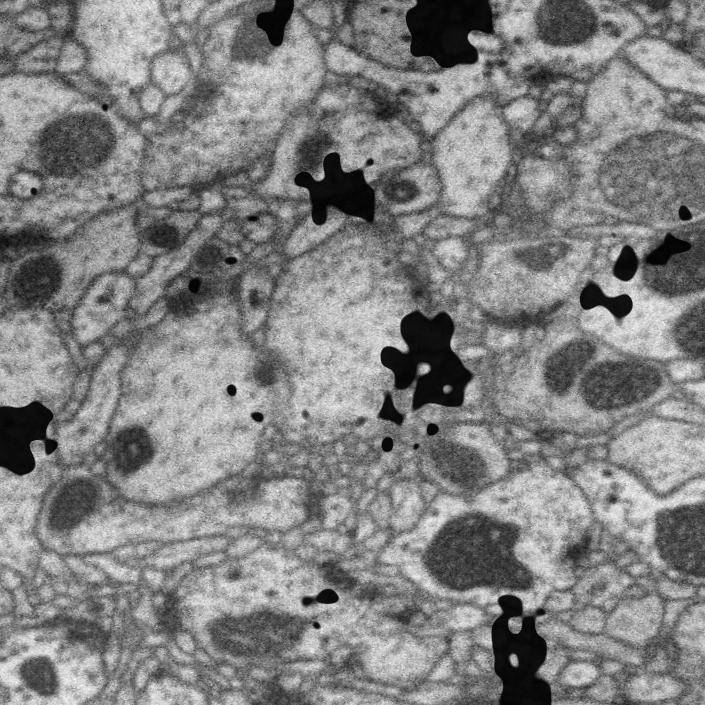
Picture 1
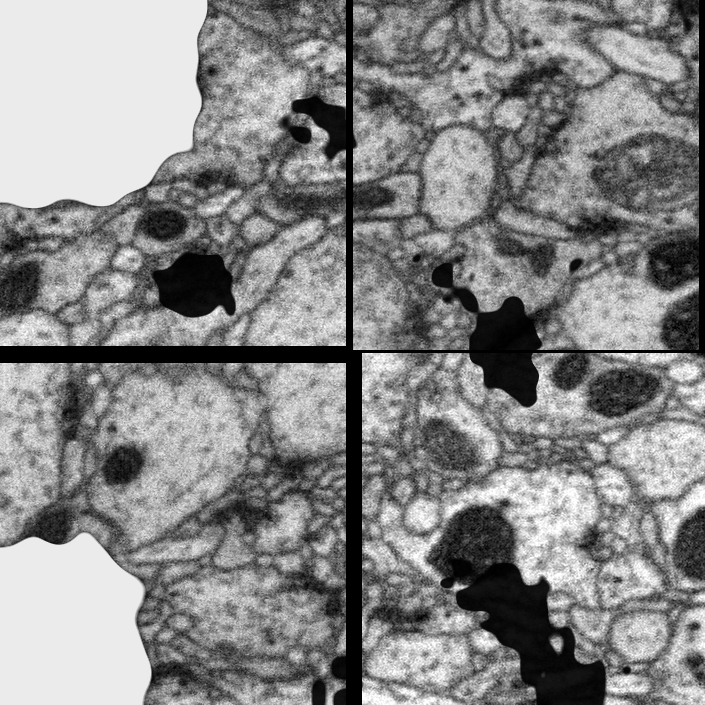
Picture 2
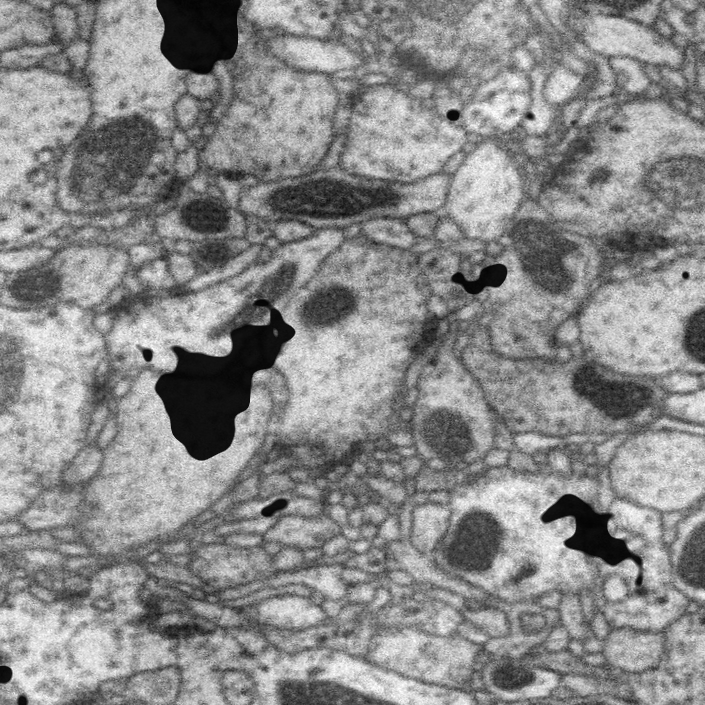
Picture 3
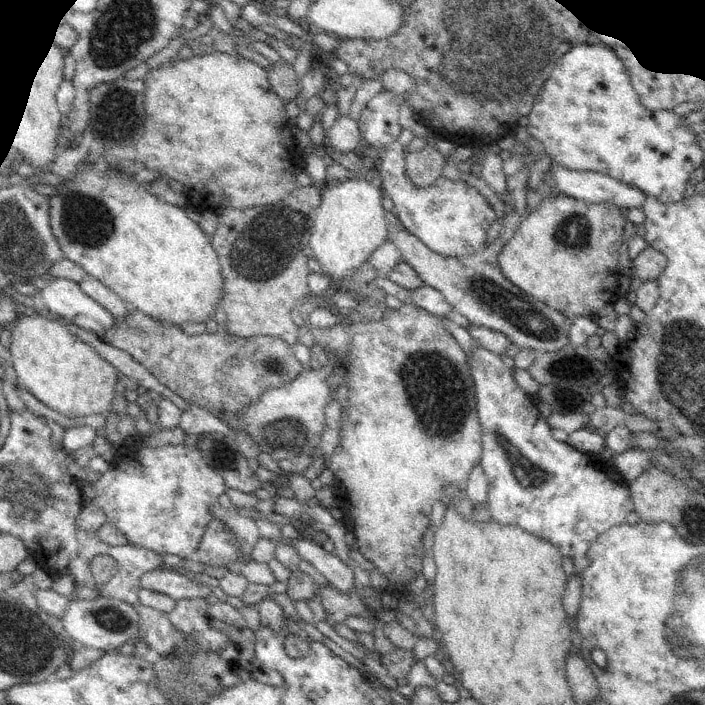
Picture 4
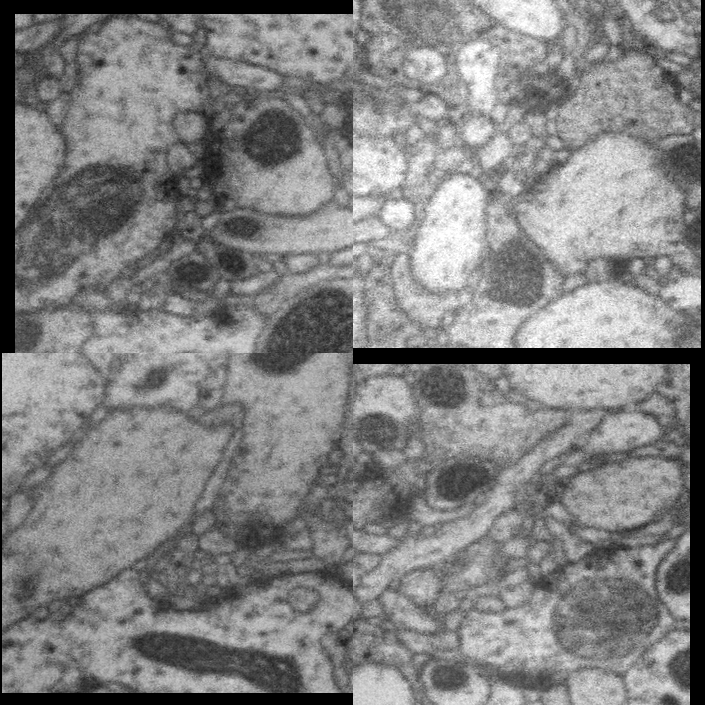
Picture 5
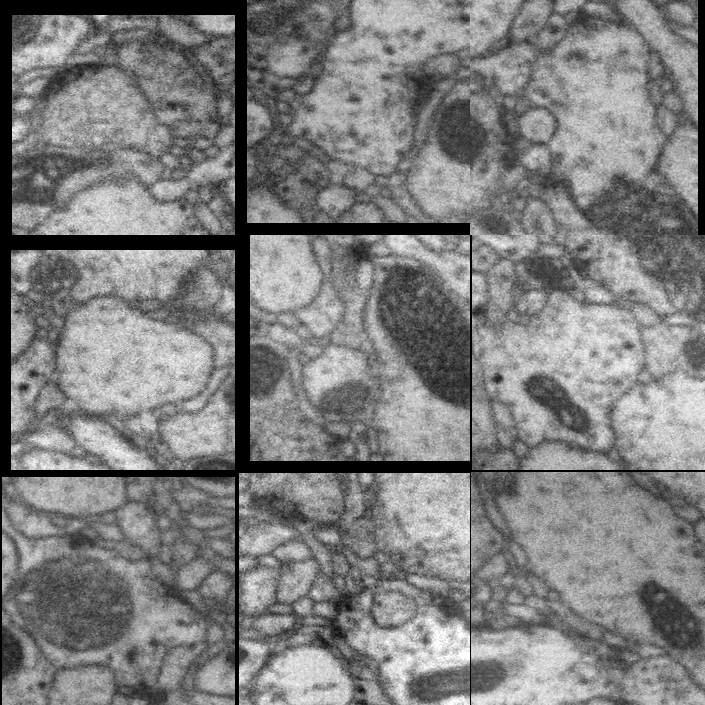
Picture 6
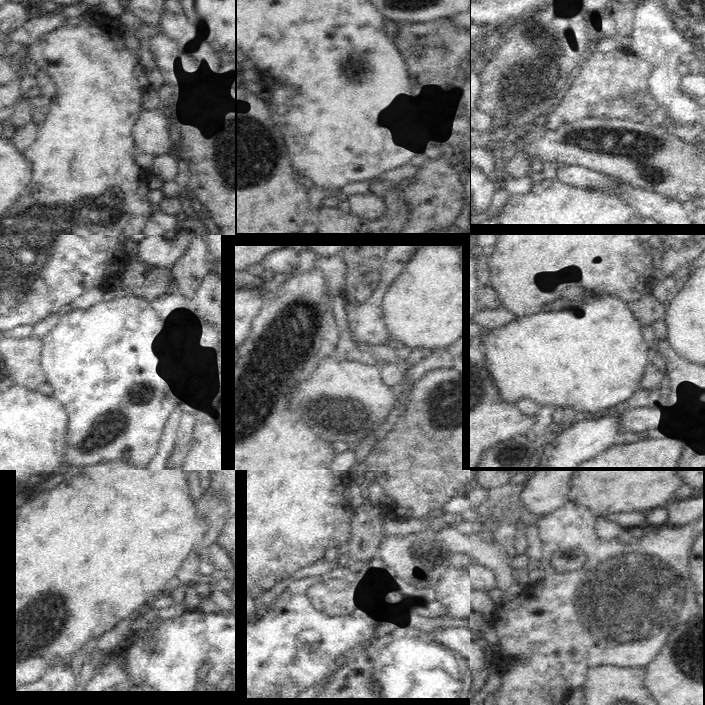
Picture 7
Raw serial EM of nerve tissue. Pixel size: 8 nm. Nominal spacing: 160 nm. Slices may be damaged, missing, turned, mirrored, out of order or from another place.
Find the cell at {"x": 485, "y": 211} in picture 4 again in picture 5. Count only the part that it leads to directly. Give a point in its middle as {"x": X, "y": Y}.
{"x": 370, "y": 168}

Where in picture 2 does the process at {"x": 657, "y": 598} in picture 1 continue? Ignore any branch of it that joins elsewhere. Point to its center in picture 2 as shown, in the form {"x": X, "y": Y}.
{"x": 641, "y": 636}

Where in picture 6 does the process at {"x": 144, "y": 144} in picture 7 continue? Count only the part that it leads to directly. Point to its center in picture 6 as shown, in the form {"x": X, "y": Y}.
{"x": 536, "y": 125}

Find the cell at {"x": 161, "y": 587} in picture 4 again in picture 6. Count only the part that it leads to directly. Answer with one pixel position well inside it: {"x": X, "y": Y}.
{"x": 295, "y": 577}

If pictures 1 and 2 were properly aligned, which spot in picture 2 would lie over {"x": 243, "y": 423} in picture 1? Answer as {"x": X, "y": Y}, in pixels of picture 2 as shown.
{"x": 236, "y": 433}

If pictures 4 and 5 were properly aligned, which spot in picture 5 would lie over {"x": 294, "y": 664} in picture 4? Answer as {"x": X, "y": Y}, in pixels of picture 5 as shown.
{"x": 299, "y": 614}

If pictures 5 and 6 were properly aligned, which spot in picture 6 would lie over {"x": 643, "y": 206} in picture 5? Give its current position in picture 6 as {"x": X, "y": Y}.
{"x": 73, "y": 214}

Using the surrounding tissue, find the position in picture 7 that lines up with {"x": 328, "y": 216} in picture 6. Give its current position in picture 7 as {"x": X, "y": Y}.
{"x": 388, "y": 226}

